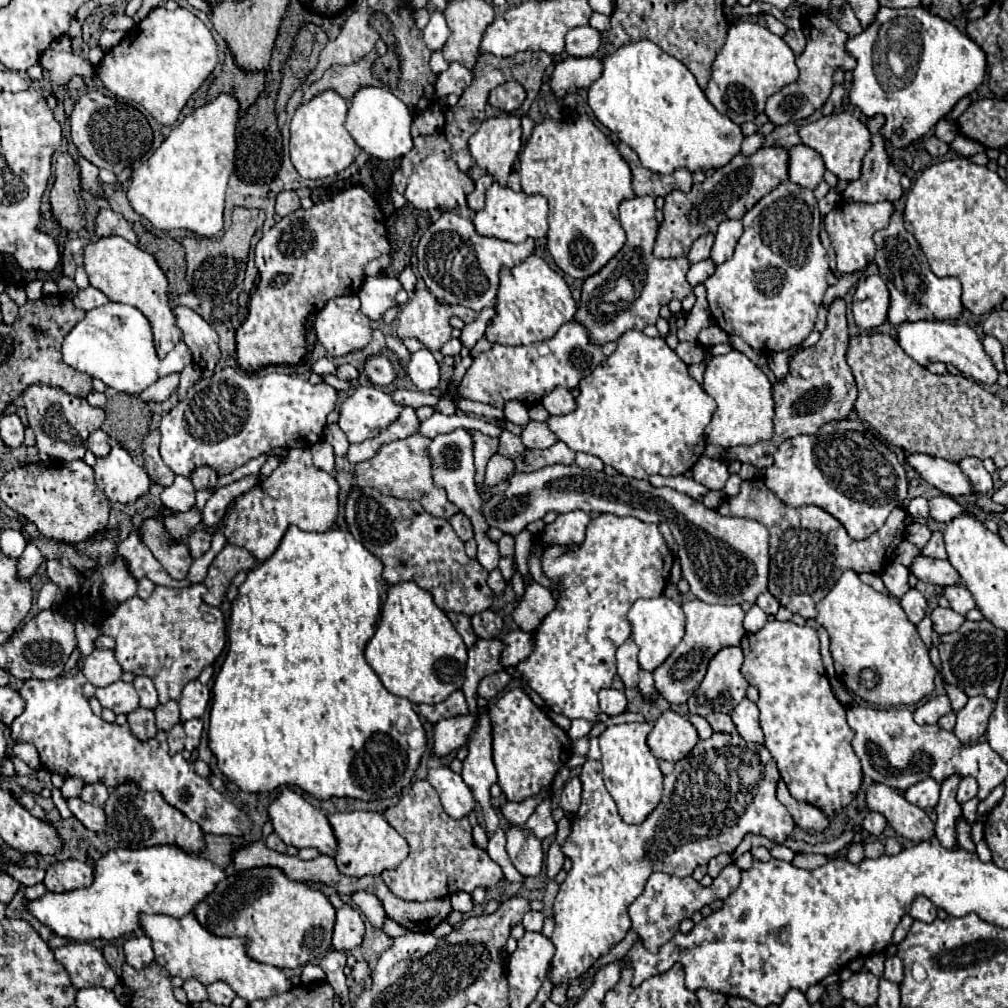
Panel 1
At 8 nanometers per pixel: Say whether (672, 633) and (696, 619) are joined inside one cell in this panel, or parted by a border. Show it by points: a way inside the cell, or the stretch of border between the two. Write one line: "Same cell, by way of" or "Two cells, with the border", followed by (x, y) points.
Two cells, with the border (653, 673), (667, 660), (669, 654), (683, 639), (686, 616), (683, 612), (681, 601)

